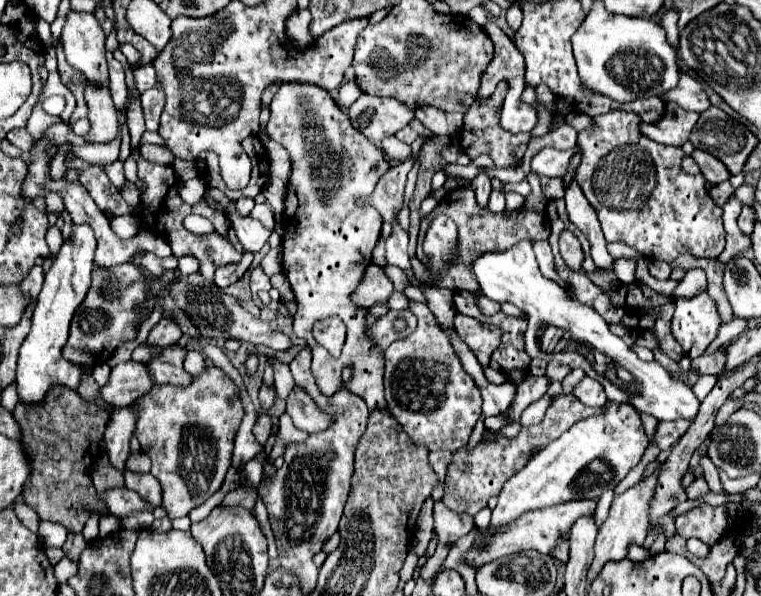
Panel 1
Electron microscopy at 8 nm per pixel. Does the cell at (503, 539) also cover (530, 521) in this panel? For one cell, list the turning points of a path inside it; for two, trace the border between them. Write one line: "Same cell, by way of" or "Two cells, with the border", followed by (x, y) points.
Same cell, by way of (518, 534)

